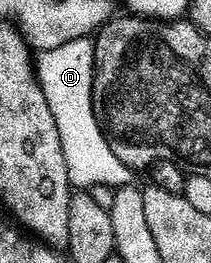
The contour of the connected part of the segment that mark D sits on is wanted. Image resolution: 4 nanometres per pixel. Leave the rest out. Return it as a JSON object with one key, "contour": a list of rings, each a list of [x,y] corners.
{"contour":[[[91,38],[71,41],[61,48],[44,51],[36,63],[36,77],[47,93],[50,111],[57,120],[67,174],[71,186],[89,190],[91,186],[121,188],[130,183],[131,172],[113,152],[97,111],[97,85],[95,71],[98,67],[98,49]]]}

